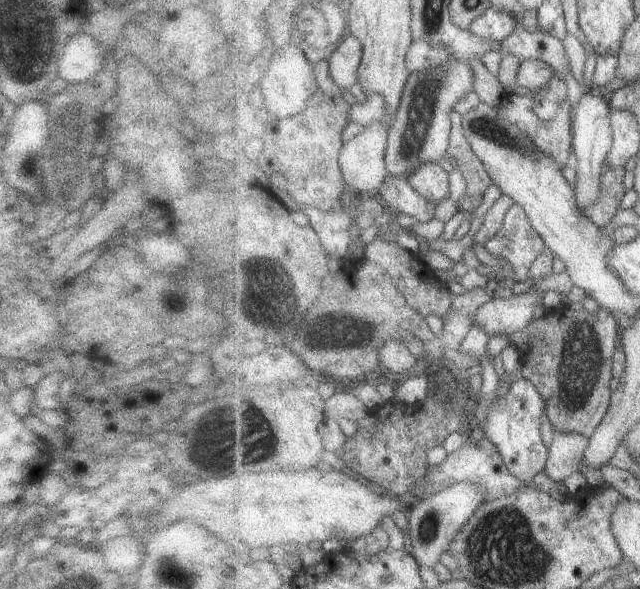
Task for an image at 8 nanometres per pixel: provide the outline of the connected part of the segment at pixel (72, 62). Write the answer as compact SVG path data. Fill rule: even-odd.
M78 30L66 40L58 56L56 77L67 84L86 81L102 67L105 53L97 41Z

